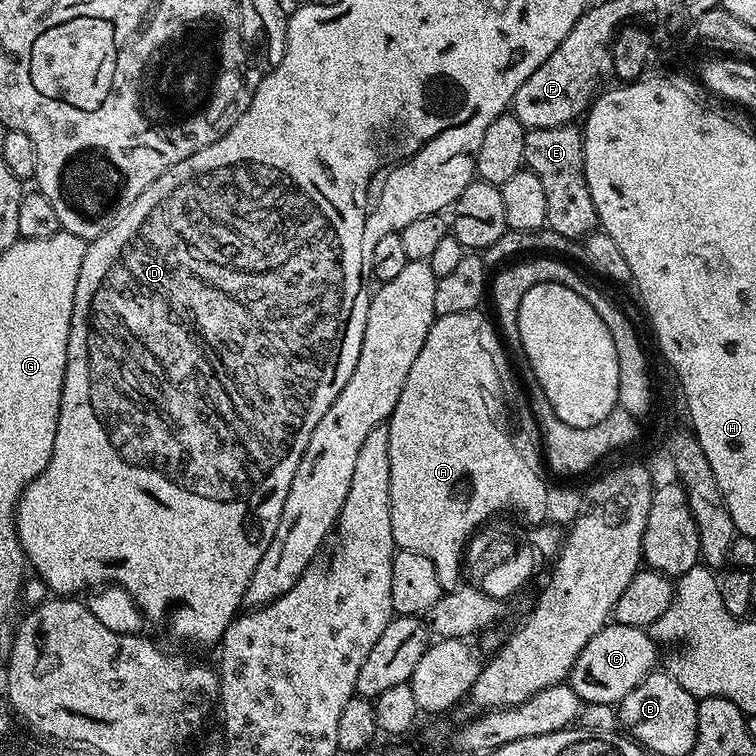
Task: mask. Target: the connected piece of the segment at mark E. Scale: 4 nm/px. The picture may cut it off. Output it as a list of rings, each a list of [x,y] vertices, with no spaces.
[[[575,123],[527,129],[524,133],[524,162],[542,182],[546,194],[547,227],[573,242],[589,235],[598,221],[584,177],[584,138],[581,129]]]

